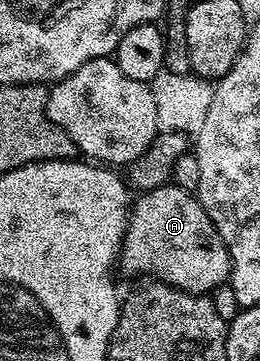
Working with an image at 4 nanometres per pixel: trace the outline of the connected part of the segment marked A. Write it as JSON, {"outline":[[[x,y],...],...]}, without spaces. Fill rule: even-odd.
{"outline":[[[171,183],[158,187],[157,189],[151,189],[148,193],[140,193],[135,198],[134,204],[131,206],[128,215],[128,226],[124,232],[124,241],[120,245],[120,255],[118,258],[119,272],[124,272],[128,277],[144,277],[140,279],[155,279],[158,281],[165,281],[168,285],[173,285],[176,289],[181,289],[187,293],[199,293],[201,295],[211,294],[212,290],[216,289],[220,285],[225,284],[232,276],[232,260],[228,254],[228,248],[226,243],[222,239],[222,235],[218,235],[218,231],[214,227],[214,223],[210,219],[210,215],[206,215],[206,211],[200,205],[200,198],[193,195],[187,189],[179,189],[178,186]]]}

